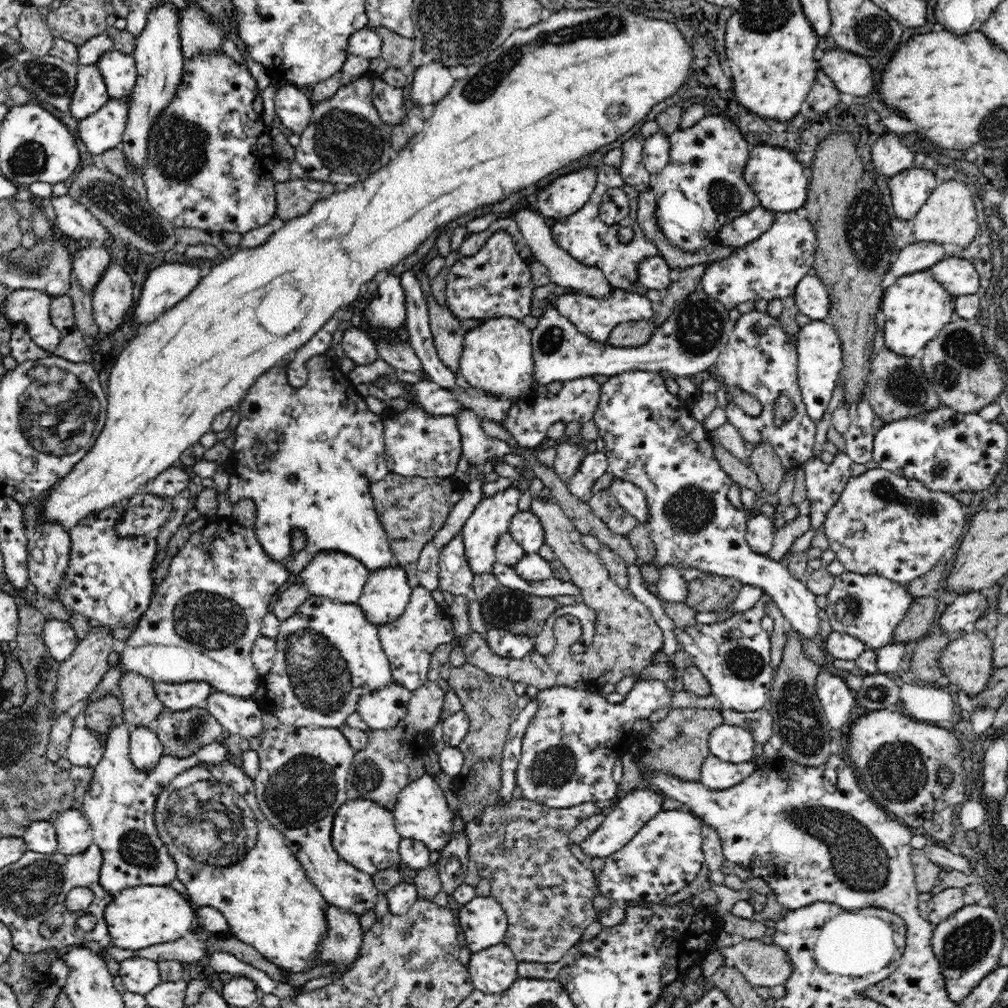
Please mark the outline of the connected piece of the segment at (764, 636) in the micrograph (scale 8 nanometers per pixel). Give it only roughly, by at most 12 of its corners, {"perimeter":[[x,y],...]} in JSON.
{"perimeter":[[763,593],[723,622],[675,630],[722,708],[768,707]]}

